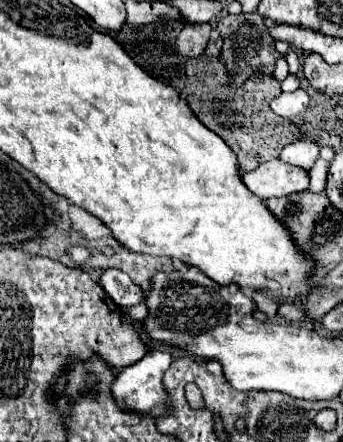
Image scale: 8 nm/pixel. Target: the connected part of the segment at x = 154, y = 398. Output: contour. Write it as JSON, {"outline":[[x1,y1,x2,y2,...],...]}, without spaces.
{"outline":[[154,351,154,353,148,353,146,357,142,357,140,361,136,361,134,365,120,369,120,373,116,375,116,379,112,383,112,395,116,399,116,405,122,407,122,411,132,411,138,415,150,415,154,419,170,415,168,391,162,385,162,375,170,367,170,363,172,363,172,359,168,353]]}

